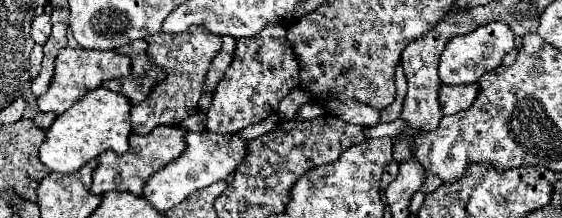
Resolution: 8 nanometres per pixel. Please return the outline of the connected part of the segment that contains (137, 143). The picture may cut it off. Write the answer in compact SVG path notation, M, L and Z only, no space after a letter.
M156 127L152 129L148 135L132 135L130 137L130 149L126 155L118 155L114 151L106 151L98 157L100 165L94 171L92 179L92 193L94 195L104 195L106 191L114 189L114 191L130 191L134 195L142 195L142 187L148 181L148 177L160 169L164 169L170 161L178 159L184 149L186 149L186 141L184 141L186 131L182 127Z

